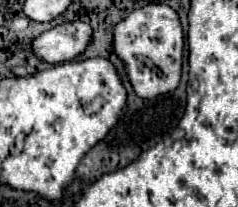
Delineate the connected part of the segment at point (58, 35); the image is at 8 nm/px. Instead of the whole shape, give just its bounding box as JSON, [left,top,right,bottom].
[32,22,90,64]

